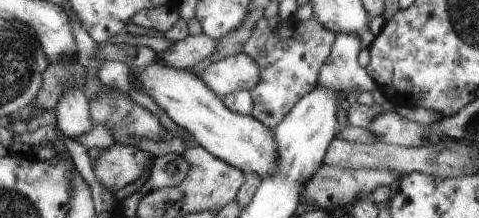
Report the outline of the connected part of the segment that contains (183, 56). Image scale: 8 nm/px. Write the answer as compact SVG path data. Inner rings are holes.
M204 33L186 35L182 40L175 41L165 50L156 53L155 58L175 69L186 69L208 58L216 50L217 39Z

